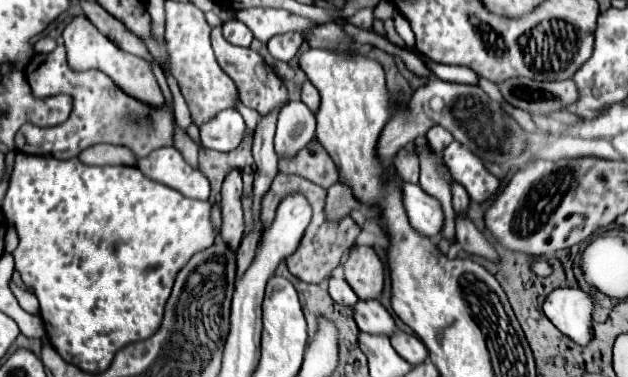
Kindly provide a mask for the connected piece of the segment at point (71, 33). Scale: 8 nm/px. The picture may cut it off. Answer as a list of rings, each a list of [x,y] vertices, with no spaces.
[[[77,16],[73,18],[65,32],[63,32],[63,40],[65,40],[65,48],[67,48],[67,64],[71,70],[75,72],[83,72],[83,70],[101,70],[105,72],[123,92],[127,92],[131,98],[139,98],[139,102],[149,104],[153,108],[161,108],[163,106],[163,94],[159,90],[159,84],[151,72],[151,66],[133,54],[123,52],[121,48],[117,48],[109,38],[105,38],[87,18]]]

